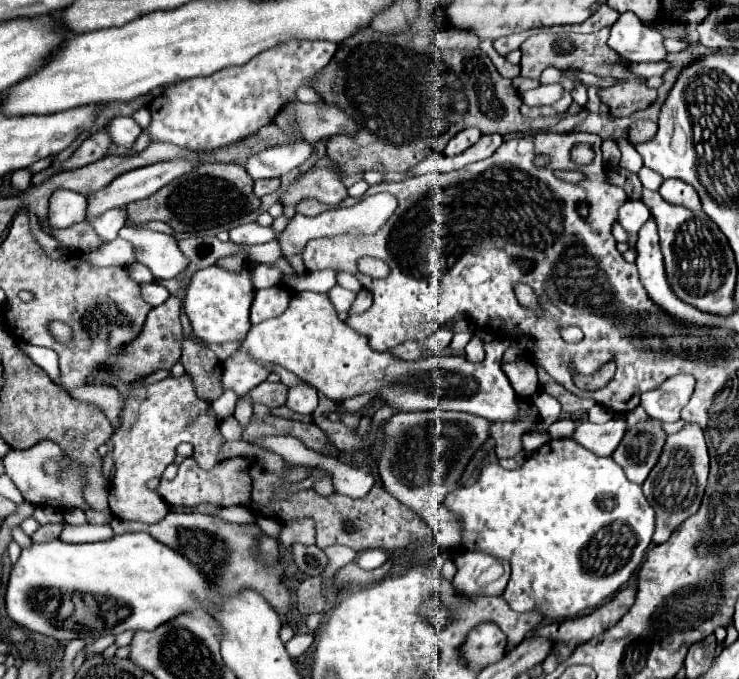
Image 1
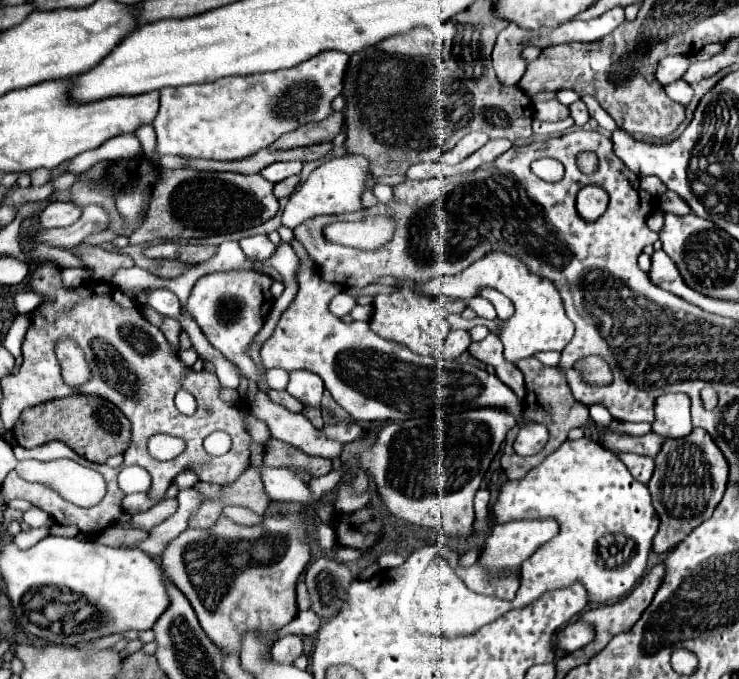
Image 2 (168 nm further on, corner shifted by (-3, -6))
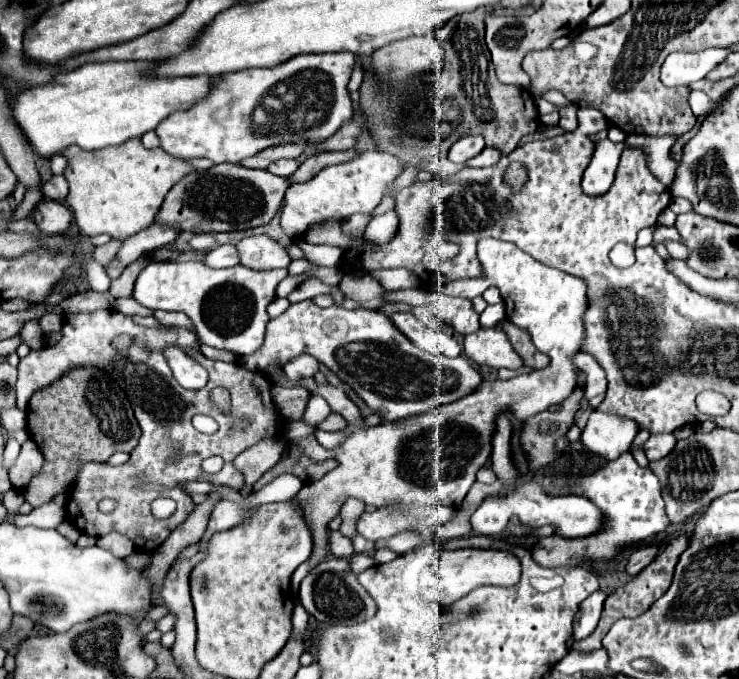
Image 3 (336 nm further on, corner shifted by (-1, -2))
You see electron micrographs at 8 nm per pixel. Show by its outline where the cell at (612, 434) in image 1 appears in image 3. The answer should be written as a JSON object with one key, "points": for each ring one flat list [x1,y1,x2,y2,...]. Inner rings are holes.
{"points":[[654,434,644,444,644,452,648,460,660,460,662,456,668,456,668,452,672,452,674,446,676,446,674,434]]}

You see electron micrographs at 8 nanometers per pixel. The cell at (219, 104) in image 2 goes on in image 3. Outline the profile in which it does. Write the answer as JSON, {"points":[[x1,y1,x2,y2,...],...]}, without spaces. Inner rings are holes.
{"points":[[350,52,302,54,272,68,250,68,218,76,216,86,204,100,200,100,200,104,194,104,186,112,172,114,156,128,160,148,174,158,210,158,214,164,238,164,240,160,250,158,256,152,262,152,264,148,272,148,276,144,306,142,310,146,316,146,336,134,336,130,340,130,340,126,352,118,352,102,346,88,352,66,354,56],[258,112,262,112,262,122,256,122]]}

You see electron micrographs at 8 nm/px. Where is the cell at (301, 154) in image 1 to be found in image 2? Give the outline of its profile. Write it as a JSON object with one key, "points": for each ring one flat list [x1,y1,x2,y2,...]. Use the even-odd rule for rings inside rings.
{"points":[[274,162,274,164,266,166,266,168,262,168,260,174,268,182,276,184,276,182,282,182,284,178,288,178,292,174,300,174,300,170,302,170,302,162]]}

